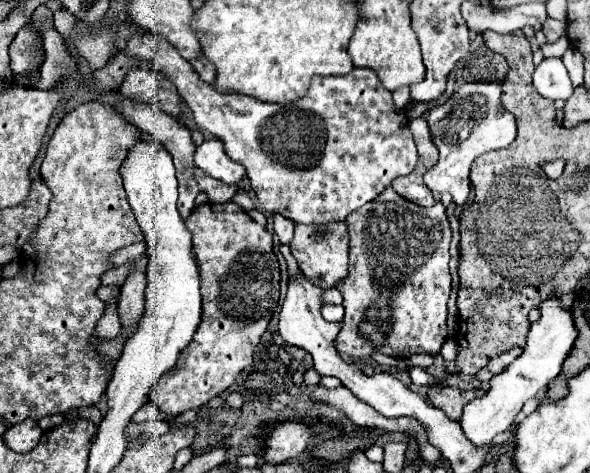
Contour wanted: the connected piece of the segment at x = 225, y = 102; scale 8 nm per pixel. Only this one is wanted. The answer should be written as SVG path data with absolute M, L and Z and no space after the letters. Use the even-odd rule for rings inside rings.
M134 26L134 30L136 30L136 34L128 40L126 54L128 54L128 56L134 56L134 58L138 58L138 60L142 60L142 62L158 62L158 64L160 64L160 66L158 66L160 72L162 72L164 76L168 76L168 78L174 82L174 86L178 88L178 94L180 94L180 96L186 100L186 104L192 108L192 114L194 114L196 124L198 124L200 128L208 130L210 134L214 134L218 140L222 140L226 152L228 152L228 156L230 156L234 162L238 162L238 164L242 164L242 166L246 168L246 174L248 174L248 178L250 178L250 184L252 184L252 188L254 188L254 192L256 192L256 196L258 196L258 200L260 200L260 204L262 204L262 208L264 208L266 212L278 212L278 214L286 216L288 220L292 220L292 222L296 222L296 224L338 222L338 220L344 220L344 218L346 218L350 212L354 212L356 208L360 208L360 206L364 206L366 202L374 200L384 188L390 186L390 182L392 182L394 178L410 174L410 172L414 170L414 166L416 166L418 152L416 152L416 144L414 144L414 140L412 140L412 132L410 132L410 128L406 128L406 126L408 126L408 118L406 118L404 110L394 108L392 94L380 84L376 72L372 72L372 70L368 70L368 68L354 68L350 74L346 74L346 76L336 76L336 78L316 78L316 80L312 80L312 88L310 88L308 96L304 96L304 98L300 98L300 100L296 100L296 102L290 102L290 104L284 104L284 106L282 106L282 104L262 102L262 100L256 100L256 98L252 98L252 96L236 96L236 94L222 94L222 92L218 92L214 86L208 86L208 84L200 82L200 78L196 76L196 72L192 72L192 66L190 66L174 48L168 48L168 44L164 44L164 40L160 40L158 36L152 36L150 32L144 32L144 28Z

